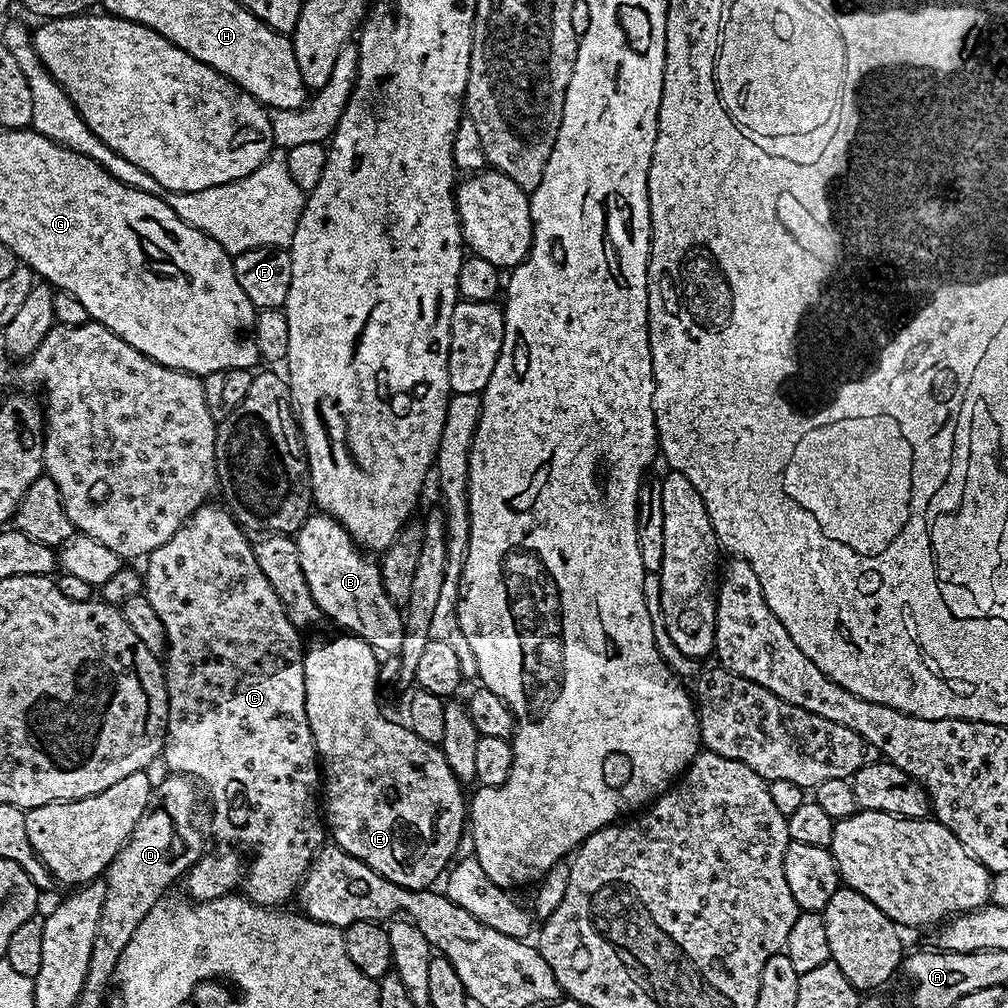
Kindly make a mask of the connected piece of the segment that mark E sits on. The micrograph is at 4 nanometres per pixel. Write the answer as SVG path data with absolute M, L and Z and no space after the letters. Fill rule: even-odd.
M339 634L329 640L316 640L312 645L307 645L304 654L304 681L306 682L306 718L310 722L310 730L314 734L316 743L316 755L322 765L322 812L326 817L326 828L334 839L335 847L341 848L346 854L358 858L370 870L374 870L379 876L384 876L390 882L394 882L403 888L427 889L436 879L445 875L446 869L453 863L457 855L456 847L460 844L460 835L466 832L466 792L462 789L462 781L456 777L446 766L446 758L441 754L437 745L430 742L422 742L418 734L414 734L403 723L395 724L387 720L380 713L380 700L376 697L376 683L382 680L382 664L378 659L376 649L369 646L361 636L351 634Z

